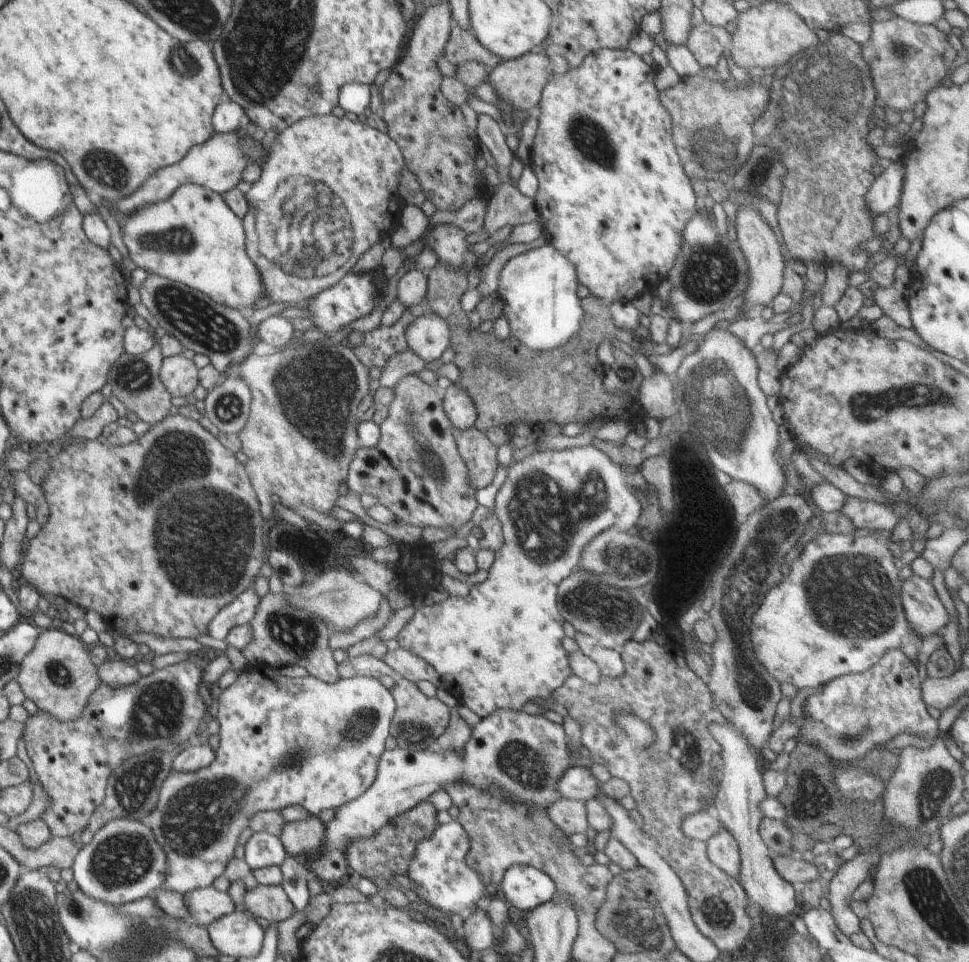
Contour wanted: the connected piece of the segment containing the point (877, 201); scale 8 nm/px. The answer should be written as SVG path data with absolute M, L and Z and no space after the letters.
M892 162L888 168L885 168L869 191L865 194L865 206L874 216L887 214L899 205L901 186L904 180L905 170L900 162Z

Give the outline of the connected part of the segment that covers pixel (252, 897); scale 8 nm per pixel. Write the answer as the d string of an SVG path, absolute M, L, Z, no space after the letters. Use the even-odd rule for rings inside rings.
M260 885L245 892L246 910L256 917L265 918L269 923L288 920L295 912L294 904L286 896L281 885Z

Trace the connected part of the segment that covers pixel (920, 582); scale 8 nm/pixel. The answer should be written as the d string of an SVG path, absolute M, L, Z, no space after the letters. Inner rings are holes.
M913 574L902 579L901 605L909 630L920 637L940 635L949 622L948 613L938 599L932 582L918 575Z

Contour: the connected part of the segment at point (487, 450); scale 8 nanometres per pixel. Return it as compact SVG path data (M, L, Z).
M476 426L461 433L453 428L453 434L459 453L468 467L471 485L474 485L477 490L490 486L496 474L498 448L490 444L485 434Z

